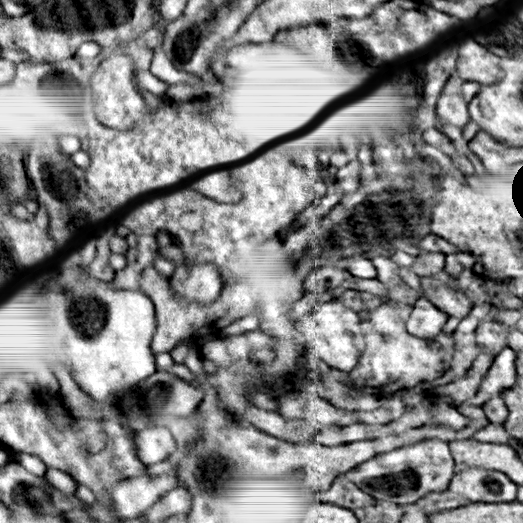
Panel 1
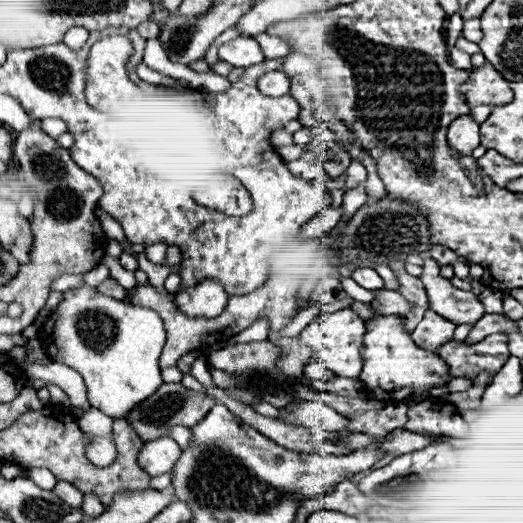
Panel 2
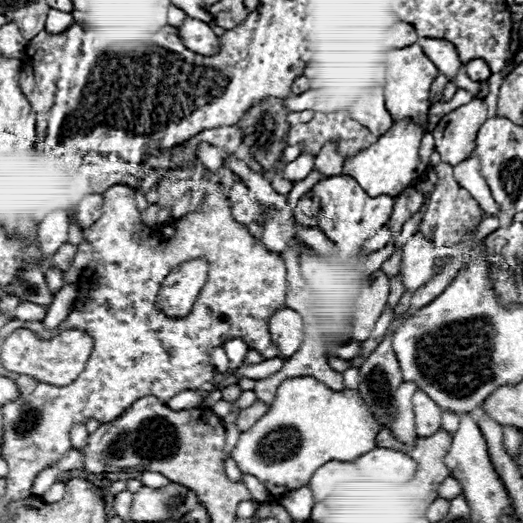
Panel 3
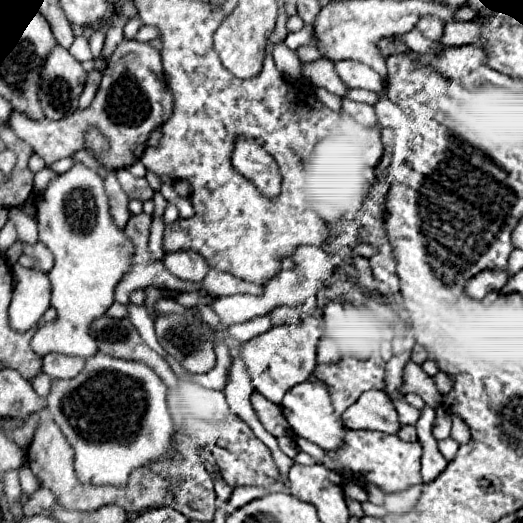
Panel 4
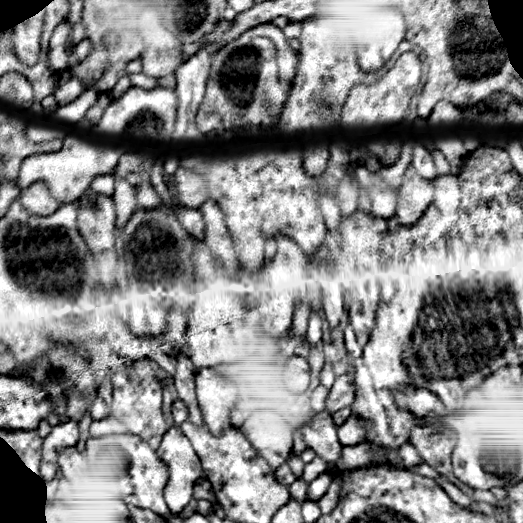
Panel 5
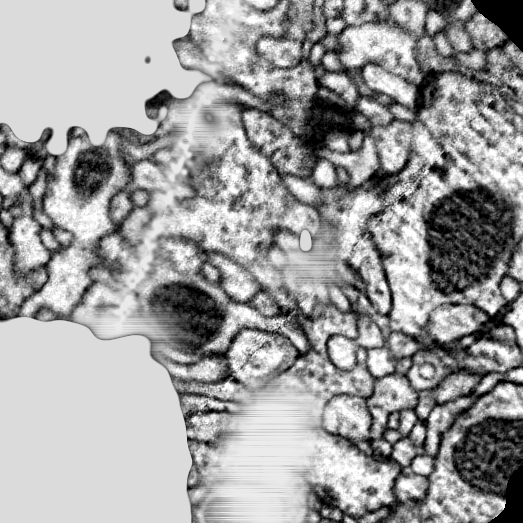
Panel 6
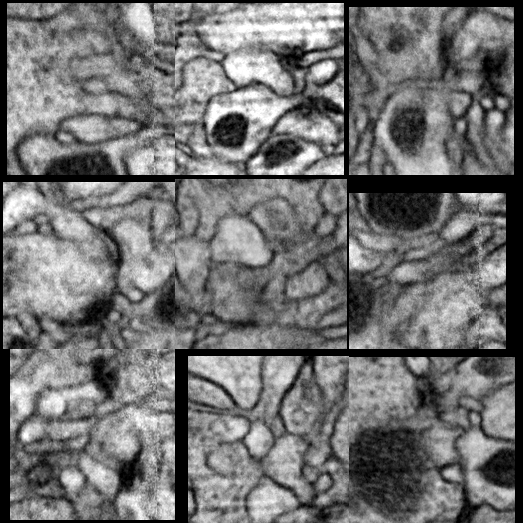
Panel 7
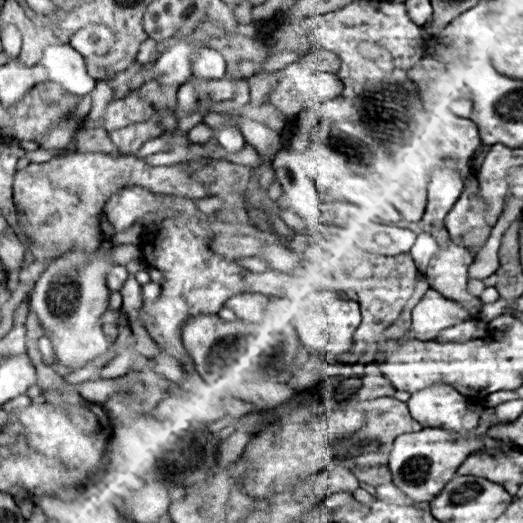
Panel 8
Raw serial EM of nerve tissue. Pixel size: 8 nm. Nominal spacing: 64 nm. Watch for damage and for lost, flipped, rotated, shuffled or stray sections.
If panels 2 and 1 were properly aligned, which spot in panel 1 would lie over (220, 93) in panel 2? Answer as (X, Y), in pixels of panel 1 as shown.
(225, 101)

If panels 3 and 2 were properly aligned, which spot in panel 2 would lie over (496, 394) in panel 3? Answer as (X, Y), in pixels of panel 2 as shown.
(192, 522)

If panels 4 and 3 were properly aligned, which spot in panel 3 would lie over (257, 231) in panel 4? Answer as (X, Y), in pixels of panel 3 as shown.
(234, 275)

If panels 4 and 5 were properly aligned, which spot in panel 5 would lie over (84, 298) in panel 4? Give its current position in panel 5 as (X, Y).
(92, 155)

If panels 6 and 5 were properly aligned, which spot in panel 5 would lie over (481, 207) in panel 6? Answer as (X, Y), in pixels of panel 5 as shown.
(484, 305)

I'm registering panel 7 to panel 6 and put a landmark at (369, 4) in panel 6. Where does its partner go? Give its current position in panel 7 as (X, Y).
(339, 187)

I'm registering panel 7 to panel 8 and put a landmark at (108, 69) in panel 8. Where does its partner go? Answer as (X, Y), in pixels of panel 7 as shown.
(285, 242)

